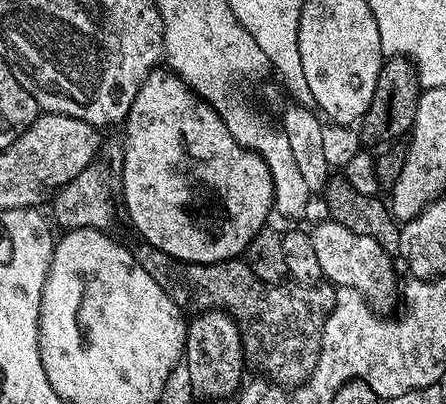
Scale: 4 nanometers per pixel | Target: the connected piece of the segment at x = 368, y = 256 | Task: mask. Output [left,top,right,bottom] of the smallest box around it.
[310,220,393,295]

